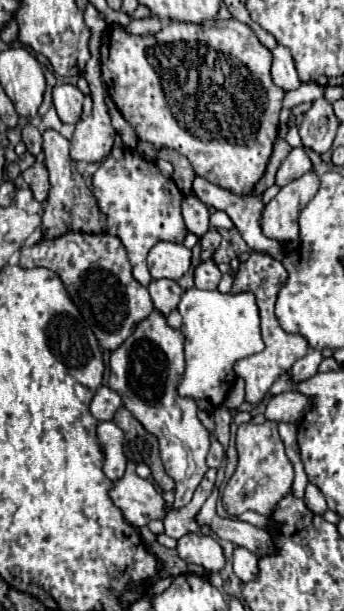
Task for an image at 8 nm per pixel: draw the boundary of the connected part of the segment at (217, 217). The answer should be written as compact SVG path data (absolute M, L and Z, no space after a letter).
M219 210L211 216L211 226L213 228L225 228L225 230L233 230L235 228L235 224L231 222L231 218L225 212L219 212Z

